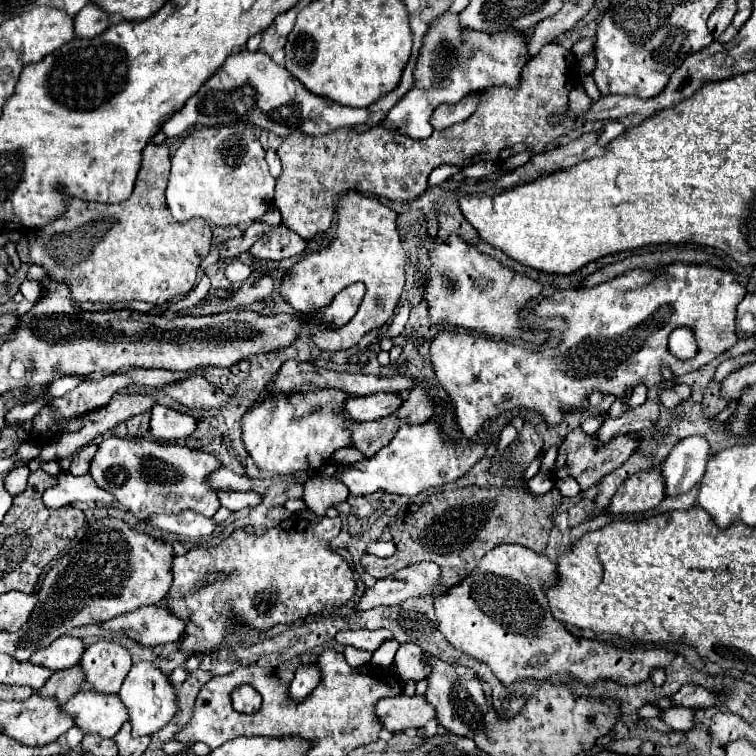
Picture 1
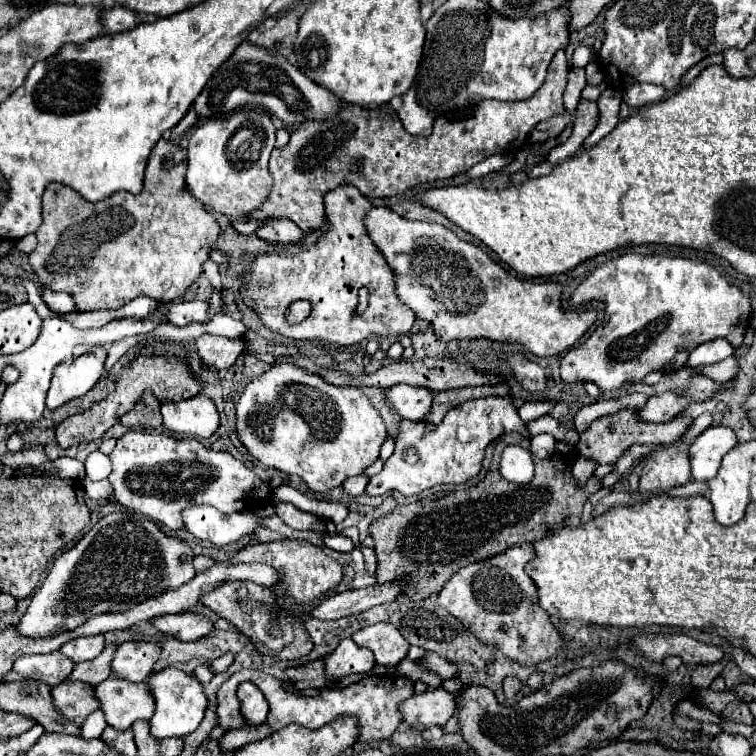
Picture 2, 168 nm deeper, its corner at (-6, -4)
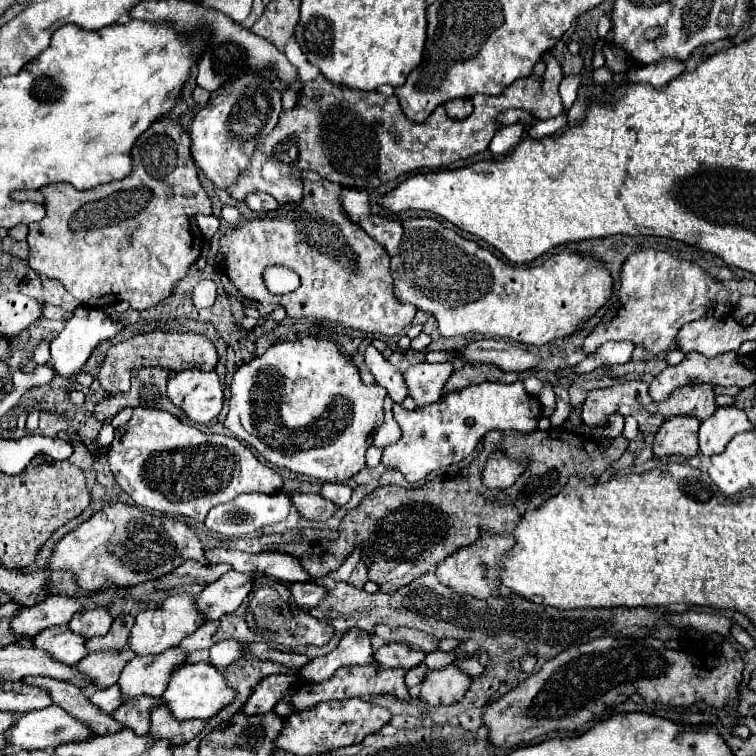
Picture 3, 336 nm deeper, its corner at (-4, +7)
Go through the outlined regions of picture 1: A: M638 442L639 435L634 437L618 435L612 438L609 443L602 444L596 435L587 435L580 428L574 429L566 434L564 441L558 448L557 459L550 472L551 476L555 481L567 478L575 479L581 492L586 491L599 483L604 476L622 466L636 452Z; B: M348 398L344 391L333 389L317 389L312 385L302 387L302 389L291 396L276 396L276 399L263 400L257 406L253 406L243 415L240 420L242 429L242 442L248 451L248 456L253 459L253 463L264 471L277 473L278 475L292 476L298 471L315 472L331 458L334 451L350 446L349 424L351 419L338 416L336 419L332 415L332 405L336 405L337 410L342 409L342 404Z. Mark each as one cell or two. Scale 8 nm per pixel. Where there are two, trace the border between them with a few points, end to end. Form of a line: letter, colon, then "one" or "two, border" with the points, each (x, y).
A: one
B: one

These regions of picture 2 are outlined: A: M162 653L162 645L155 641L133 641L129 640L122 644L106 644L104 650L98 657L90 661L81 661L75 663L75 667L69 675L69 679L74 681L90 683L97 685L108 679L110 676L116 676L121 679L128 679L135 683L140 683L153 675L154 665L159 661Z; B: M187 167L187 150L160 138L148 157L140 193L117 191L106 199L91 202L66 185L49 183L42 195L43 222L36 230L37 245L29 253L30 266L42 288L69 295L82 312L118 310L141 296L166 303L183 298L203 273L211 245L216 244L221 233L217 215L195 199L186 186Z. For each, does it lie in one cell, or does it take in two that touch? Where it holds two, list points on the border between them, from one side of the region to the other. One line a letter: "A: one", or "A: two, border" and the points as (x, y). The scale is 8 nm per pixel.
A: two, border (118, 645), (110, 662), (113, 675)
B: one

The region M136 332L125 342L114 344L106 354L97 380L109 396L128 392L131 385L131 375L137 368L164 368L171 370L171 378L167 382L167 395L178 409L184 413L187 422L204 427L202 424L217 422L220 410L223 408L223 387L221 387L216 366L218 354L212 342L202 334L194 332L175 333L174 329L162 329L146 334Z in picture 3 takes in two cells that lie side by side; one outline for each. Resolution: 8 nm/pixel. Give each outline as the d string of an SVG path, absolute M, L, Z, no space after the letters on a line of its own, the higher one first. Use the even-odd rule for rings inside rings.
M162 329L162 332L154 330L146 334L138 333L136 332L125 342L114 344L108 350L106 359L98 371L97 380L109 396L128 392L132 372L137 368L164 368L171 370L172 374L179 374L184 370L200 369L211 372L216 369L219 357L214 344L207 336L194 332L175 333L174 329L170 331Z
M184 370L173 373L167 382L170 402L184 413L187 422L200 427L217 422L225 400L222 391L216 371Z

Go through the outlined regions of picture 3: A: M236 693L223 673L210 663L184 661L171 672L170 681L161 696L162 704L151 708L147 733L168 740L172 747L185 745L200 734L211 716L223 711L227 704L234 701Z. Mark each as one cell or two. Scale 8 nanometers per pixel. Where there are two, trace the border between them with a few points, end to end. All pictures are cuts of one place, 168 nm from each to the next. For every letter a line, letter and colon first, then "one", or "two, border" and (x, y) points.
A: two, border (161, 706), (175, 719), (199, 718), (206, 721)

